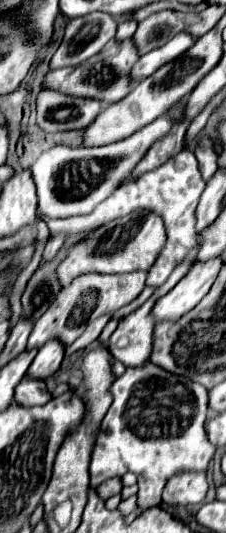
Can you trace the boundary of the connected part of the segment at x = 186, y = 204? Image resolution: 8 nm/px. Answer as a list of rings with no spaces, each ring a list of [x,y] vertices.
[[[183,149],[177,155],[173,155],[173,159],[165,161],[161,167],[157,167],[153,171],[147,171],[141,177],[121,185],[93,213],[79,215],[79,217],[69,217],[69,219],[59,219],[59,221],[45,217],[45,221],[49,223],[51,233],[63,232],[67,233],[67,235],[79,235],[83,231],[91,231],[91,229],[99,227],[101,223],[109,223],[113,219],[125,217],[127,213],[137,211],[137,209],[145,209],[145,211],[153,211],[153,213],[161,215],[163,221],[165,221],[165,227],[167,227],[167,245],[159,253],[157,261],[149,269],[149,277],[147,277],[147,285],[159,287],[173,273],[177,263],[181,263],[185,259],[185,255],[189,251],[193,251],[193,247],[195,247],[195,241],[197,241],[195,211],[197,211],[199,197],[203,193],[203,187],[205,187],[205,183],[201,179],[201,171],[197,167],[197,159],[193,159],[193,151],[191,149]]]

